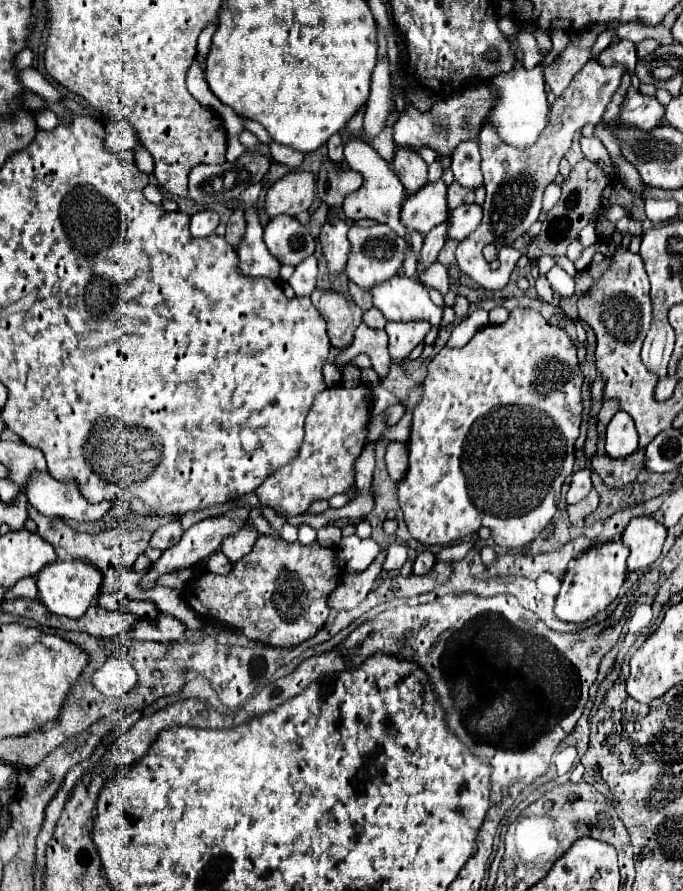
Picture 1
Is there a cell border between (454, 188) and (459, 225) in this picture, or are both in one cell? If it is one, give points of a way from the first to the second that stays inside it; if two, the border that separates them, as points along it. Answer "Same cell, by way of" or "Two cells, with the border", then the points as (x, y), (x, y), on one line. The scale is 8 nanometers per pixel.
Two cells, with the border (450, 212), (456, 210), (456, 208), (459, 208), (460, 206), (475, 203)

